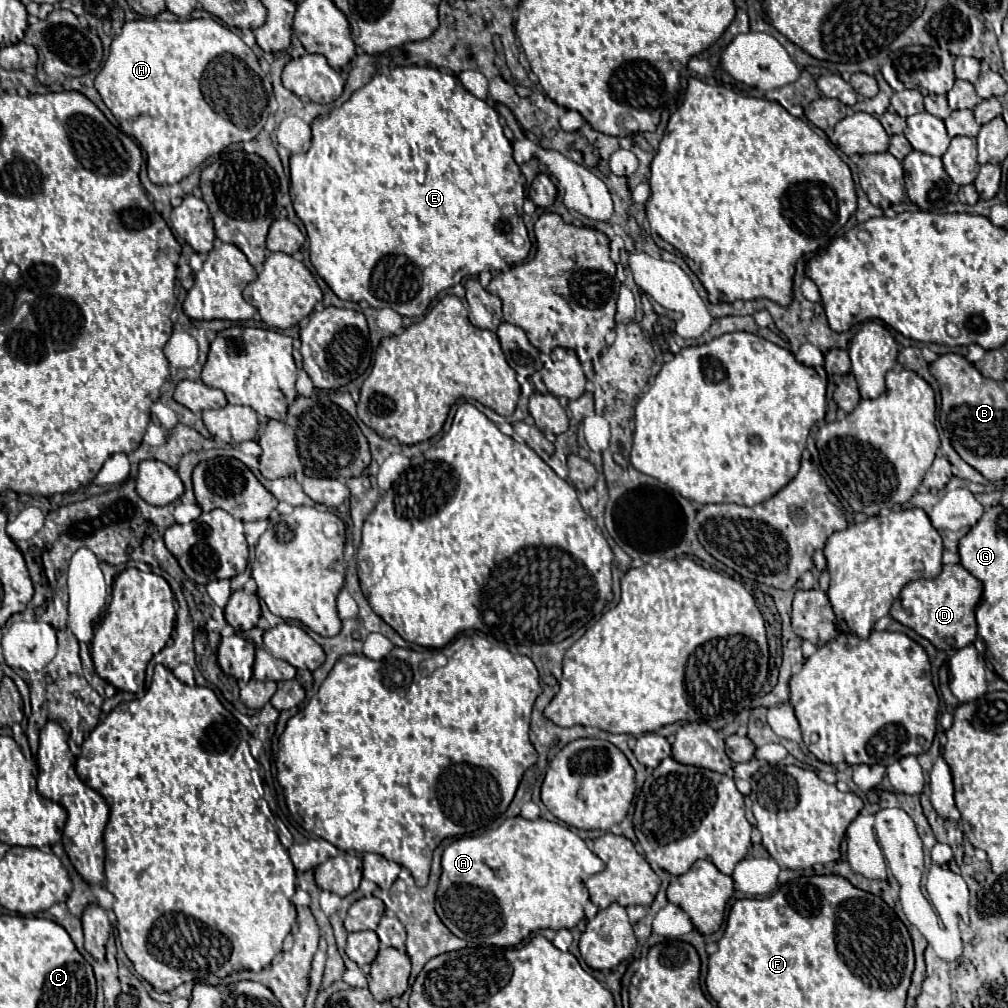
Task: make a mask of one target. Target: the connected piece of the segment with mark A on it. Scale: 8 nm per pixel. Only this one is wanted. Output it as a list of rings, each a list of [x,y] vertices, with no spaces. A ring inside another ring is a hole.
[[[521,816],[505,820],[499,828],[481,836],[463,836],[451,842],[443,852],[443,874],[437,890],[437,902],[443,908],[443,924],[469,942],[491,946],[517,946],[529,934],[551,928],[575,928],[583,920],[583,906],[589,902],[585,880],[603,870],[603,862],[587,844],[567,826],[543,818],[525,820]]]

